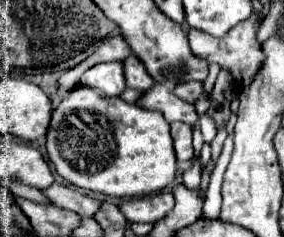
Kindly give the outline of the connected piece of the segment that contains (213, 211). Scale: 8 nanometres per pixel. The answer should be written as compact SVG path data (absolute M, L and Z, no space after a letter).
M234 133L229 135L223 145L223 151L215 163L215 169L213 169L213 175L211 175L211 183L209 183L209 189L207 189L207 199L205 199L205 211L203 211L203 217L207 219L215 219L219 217L219 209L221 209L221 181L223 181L223 173L227 169L227 163L229 163L229 157L231 157L234 143Z

